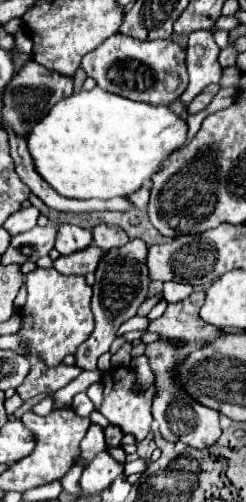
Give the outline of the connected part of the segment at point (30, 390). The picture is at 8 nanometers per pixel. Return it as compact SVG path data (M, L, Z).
M34 362L26 380L18 386L18 396L22 400L28 400L40 392L44 394L52 394L64 386L68 386L76 376L80 376L84 370L78 366L54 366L54 368L46 368L42 362Z

